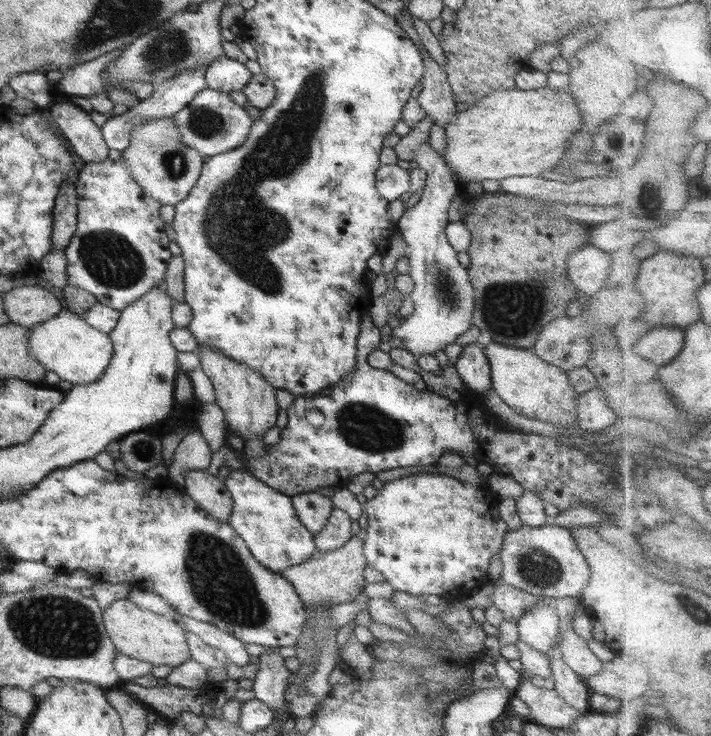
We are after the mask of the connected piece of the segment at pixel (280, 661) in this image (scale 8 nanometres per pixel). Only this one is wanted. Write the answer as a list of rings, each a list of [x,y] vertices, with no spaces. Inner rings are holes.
[[[277,649],[262,653],[258,664],[258,672],[253,680],[254,698],[267,704],[273,711],[284,710],[286,699],[284,692],[289,685],[290,675],[288,666],[284,666],[284,657]]]

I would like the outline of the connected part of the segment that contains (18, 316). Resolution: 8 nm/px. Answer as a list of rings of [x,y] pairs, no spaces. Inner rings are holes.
[[[18,286],[2,296],[11,322],[28,329],[60,314],[63,309],[53,293],[38,286]]]

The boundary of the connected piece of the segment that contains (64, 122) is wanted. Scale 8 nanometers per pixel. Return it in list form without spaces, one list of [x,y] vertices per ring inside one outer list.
[[[65,96],[48,110],[56,126],[70,141],[73,152],[85,164],[108,159],[109,147],[102,137],[102,129],[92,121],[89,112]]]

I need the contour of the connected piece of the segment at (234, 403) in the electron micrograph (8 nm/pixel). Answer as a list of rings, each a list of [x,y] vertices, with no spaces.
[[[199,346],[197,354],[201,360],[201,369],[209,376],[216,392],[216,404],[224,411],[227,428],[242,440],[254,440],[276,426],[278,404],[276,404],[276,388],[258,372],[248,368],[246,364],[236,362],[212,346]]]

